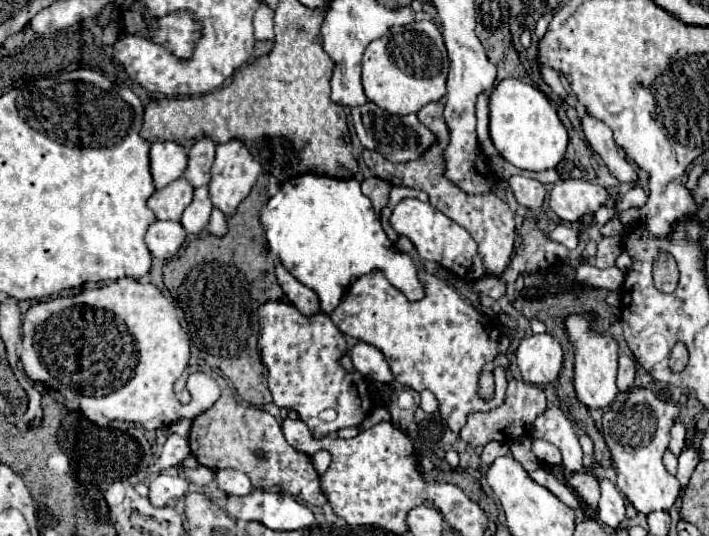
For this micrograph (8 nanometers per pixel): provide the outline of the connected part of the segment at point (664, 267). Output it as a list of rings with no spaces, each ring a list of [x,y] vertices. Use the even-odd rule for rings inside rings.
[[[667,253],[659,255],[653,265],[653,280],[657,289],[663,293],[675,291],[679,281],[679,271],[675,259]]]

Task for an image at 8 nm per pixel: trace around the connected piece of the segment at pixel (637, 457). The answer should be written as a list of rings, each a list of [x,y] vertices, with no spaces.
[[[631,387],[621,403],[607,407],[603,413],[601,431],[617,465],[617,487],[639,513],[649,515],[651,511],[671,511],[677,499],[679,481],[667,473],[663,453],[669,447],[669,431],[677,423],[683,403],[685,397],[679,401],[663,399],[651,389]]]

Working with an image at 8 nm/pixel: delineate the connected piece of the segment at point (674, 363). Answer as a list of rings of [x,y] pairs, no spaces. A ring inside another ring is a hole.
[[[677,343],[671,351],[671,369],[673,371],[683,371],[687,365],[687,349],[683,343]]]

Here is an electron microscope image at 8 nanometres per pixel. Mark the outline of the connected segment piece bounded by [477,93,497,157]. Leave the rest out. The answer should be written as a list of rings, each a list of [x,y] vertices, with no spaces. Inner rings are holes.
[[[481,93],[477,97],[477,139],[479,139],[483,155],[491,157],[491,155],[497,155],[497,149],[493,147],[491,137],[489,137],[489,105],[487,105],[487,101],[489,101],[487,93]]]

